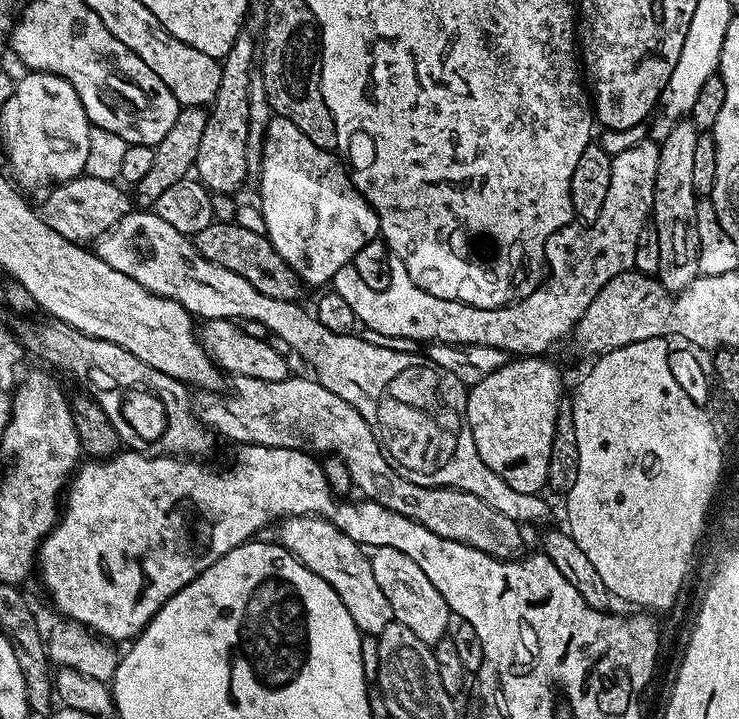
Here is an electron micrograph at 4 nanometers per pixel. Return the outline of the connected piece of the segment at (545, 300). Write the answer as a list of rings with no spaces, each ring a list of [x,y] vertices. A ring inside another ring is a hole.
[[[645,138],[638,141],[634,147],[627,148],[625,152],[617,152],[612,156],[612,169],[610,170],[610,190],[606,193],[606,203],[602,206],[602,214],[598,214],[596,220],[591,221],[587,226],[580,226],[584,228],[567,228],[568,226],[561,226],[557,233],[550,234],[550,238],[544,243],[544,251],[548,253],[549,266],[546,272],[546,279],[540,285],[538,290],[533,290],[531,294],[525,296],[515,302],[509,302],[502,308],[475,308],[469,304],[464,304],[460,307],[460,322],[450,322],[446,320],[446,316],[436,316],[438,312],[434,312],[434,316],[428,318],[428,314],[432,312],[426,312],[426,304],[424,308],[420,308],[416,304],[416,308],[408,308],[408,306],[400,306],[396,304],[398,298],[394,300],[394,296],[390,296],[388,300],[380,300],[380,296],[374,290],[370,290],[370,286],[366,286],[366,282],[362,282],[362,278],[358,278],[358,270],[354,270],[352,267],[343,268],[338,270],[338,274],[334,274],[334,278],[330,281],[331,291],[337,292],[343,300],[350,306],[350,310],[354,310],[357,321],[365,329],[370,331],[377,331],[380,334],[397,336],[398,338],[412,338],[421,342],[431,342],[434,344],[477,344],[478,346],[494,346],[498,350],[502,350],[506,354],[544,354],[547,353],[547,348],[551,344],[556,344],[564,335],[571,333],[575,329],[576,323],[582,318],[582,314],[586,314],[586,306],[590,306],[590,302],[594,302],[594,298],[598,294],[598,290],[602,290],[602,286],[606,286],[606,282],[610,282],[610,278],[614,278],[618,274],[629,271],[633,267],[635,262],[635,251],[638,250],[639,244],[642,239],[642,233],[645,231],[646,226],[650,220],[650,213],[652,211],[652,199],[654,198],[655,175],[658,171],[658,158],[659,158],[660,145],[657,141],[651,138]]]

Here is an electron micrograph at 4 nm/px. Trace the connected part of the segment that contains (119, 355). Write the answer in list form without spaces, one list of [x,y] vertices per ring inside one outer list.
[[[44,318],[44,321],[37,328],[32,324],[24,324],[21,328],[18,328],[18,332],[20,343],[24,345],[25,349],[31,355],[33,352],[34,355],[41,356],[46,363],[53,364],[54,367],[69,372],[70,375],[76,376],[78,383],[85,384],[86,387],[84,388],[87,394],[96,400],[98,406],[105,411],[106,418],[113,424],[114,430],[117,431],[117,434],[121,438],[127,437],[130,432],[120,412],[122,390],[147,389],[156,395],[165,407],[165,432],[160,436],[158,441],[158,448],[161,453],[171,454],[181,458],[204,458],[204,455],[211,450],[214,433],[212,429],[206,427],[192,412],[192,396],[183,380],[176,380],[170,374],[162,374],[162,370],[154,370],[146,362],[134,358],[134,354],[122,350],[122,346],[118,346],[114,342],[106,342],[105,340],[99,340],[93,336],[82,334],[61,320]]]

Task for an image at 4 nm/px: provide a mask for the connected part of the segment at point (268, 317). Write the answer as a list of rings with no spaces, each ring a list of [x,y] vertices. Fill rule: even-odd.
[[[154,210],[127,212],[112,229],[102,233],[94,241],[94,251],[102,258],[102,262],[106,262],[106,266],[114,266],[114,270],[126,274],[126,278],[134,278],[138,286],[150,290],[155,296],[178,302],[193,318],[199,318],[201,321],[225,319],[262,322],[269,334],[277,341],[285,340],[316,371],[313,372],[315,379],[319,380],[322,386],[326,386],[326,390],[350,402],[350,406],[354,406],[354,410],[358,410],[358,414],[366,418],[372,436],[380,443],[383,455],[407,476],[408,482],[427,488],[461,488],[474,494],[474,498],[482,498],[486,506],[494,506],[498,514],[506,514],[506,518],[521,526],[540,524],[551,514],[552,508],[543,500],[543,495],[518,494],[518,490],[510,490],[510,486],[506,486],[506,482],[502,482],[502,478],[498,478],[498,474],[494,474],[494,470],[490,470],[490,466],[482,462],[478,446],[474,446],[474,434],[470,434],[466,418],[468,388],[457,376],[450,374],[450,370],[442,370],[442,366],[428,359],[427,355],[398,353],[371,345],[370,342],[364,341],[360,334],[347,336],[326,330],[326,326],[322,326],[322,322],[318,322],[311,311],[306,312],[299,308],[299,303],[270,298],[270,294],[254,290],[254,286],[250,286],[246,278],[234,274],[234,270],[226,270],[202,258],[195,243],[178,230],[174,230],[170,222],[158,218]]]

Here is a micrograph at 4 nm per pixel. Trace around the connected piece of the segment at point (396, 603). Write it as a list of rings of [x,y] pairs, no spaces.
[[[393,548],[371,549],[370,559],[374,570],[374,579],[382,586],[382,594],[386,594],[386,602],[390,602],[395,623],[408,627],[413,634],[422,638],[429,646],[435,646],[438,641],[445,639],[448,630],[448,603],[434,590],[434,582],[422,574],[422,569],[402,550]]]

